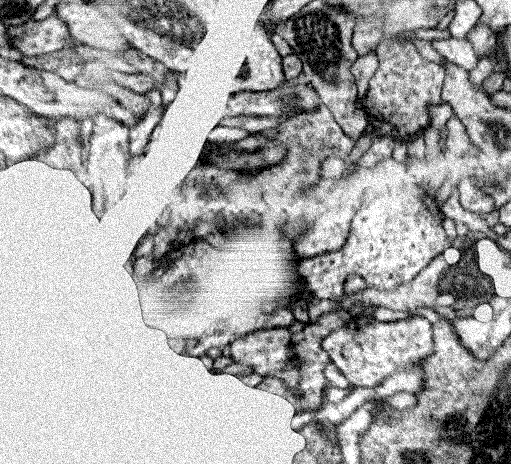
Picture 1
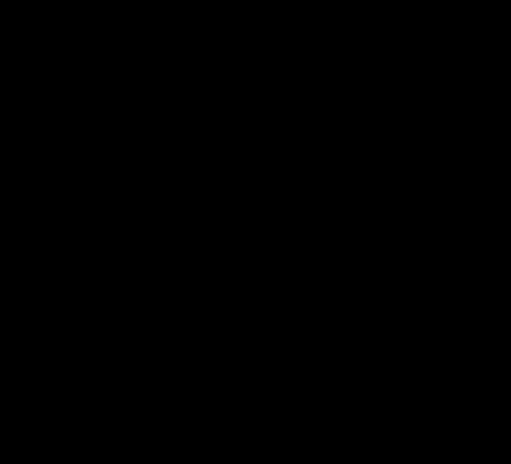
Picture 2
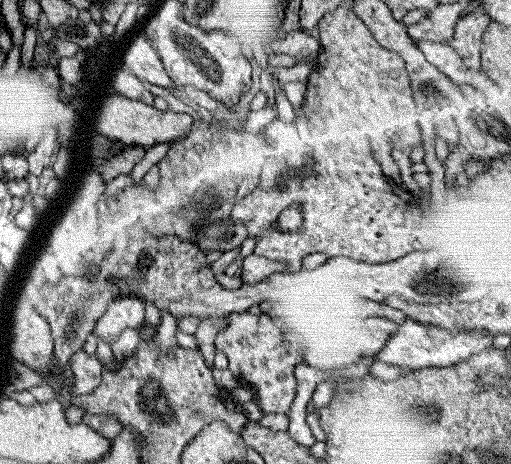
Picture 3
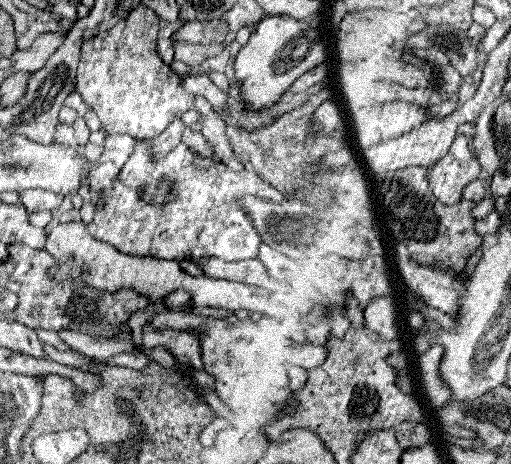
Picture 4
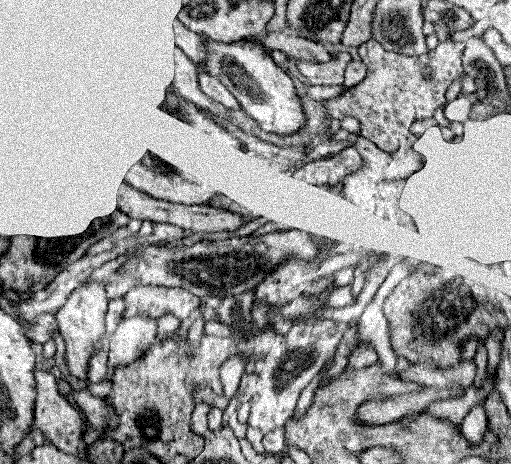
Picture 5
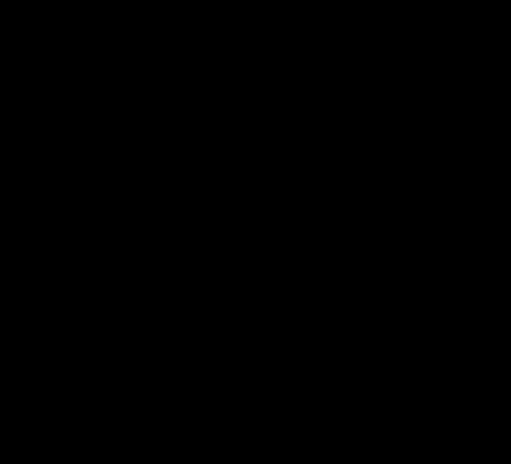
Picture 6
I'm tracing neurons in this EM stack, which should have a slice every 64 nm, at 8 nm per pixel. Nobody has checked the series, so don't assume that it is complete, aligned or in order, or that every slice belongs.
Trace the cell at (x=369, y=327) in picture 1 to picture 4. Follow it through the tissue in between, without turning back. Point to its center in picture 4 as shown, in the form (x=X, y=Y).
(x=184, y=345)

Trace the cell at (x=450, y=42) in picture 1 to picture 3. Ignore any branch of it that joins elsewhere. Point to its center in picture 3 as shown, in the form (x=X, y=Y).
(x=451, y=64)

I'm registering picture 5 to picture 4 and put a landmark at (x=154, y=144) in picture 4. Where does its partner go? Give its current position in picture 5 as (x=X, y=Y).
(x=375, y=150)

